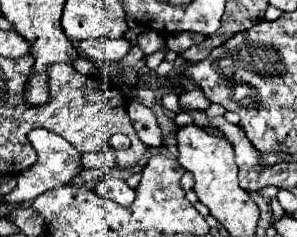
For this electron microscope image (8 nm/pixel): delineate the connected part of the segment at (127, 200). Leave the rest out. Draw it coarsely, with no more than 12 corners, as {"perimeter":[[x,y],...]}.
{"perimeter":[[114,177],[98,183],[96,193],[130,205],[136,197],[126,181]]}

